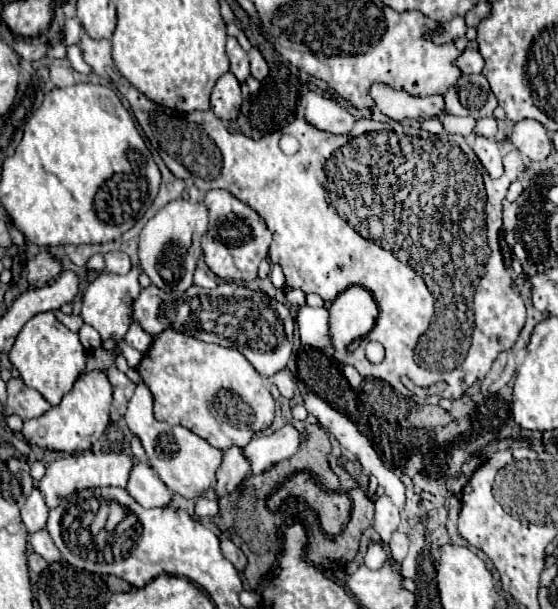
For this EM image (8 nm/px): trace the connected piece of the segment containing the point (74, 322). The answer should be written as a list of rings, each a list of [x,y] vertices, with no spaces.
[[[55,309],[53,315],[55,315],[55,317],[57,317],[65,327],[69,327],[69,329],[75,331],[75,333],[77,333],[77,331],[81,329],[81,325],[83,325],[83,319],[81,319],[79,315],[65,315],[65,313],[59,311],[59,309]]]

